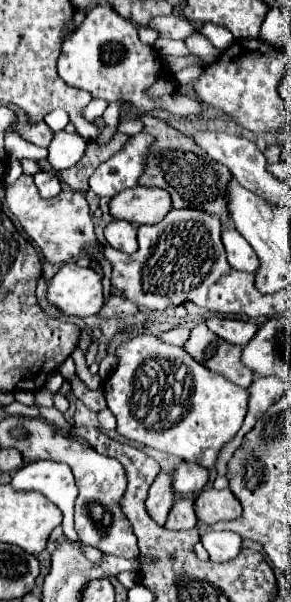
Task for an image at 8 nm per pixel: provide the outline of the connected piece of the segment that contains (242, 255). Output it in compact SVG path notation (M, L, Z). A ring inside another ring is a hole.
M225 229L223 243L225 243L225 251L227 251L227 261L233 269L247 271L247 273L257 271L259 259L255 255L253 247L243 239L243 235L239 235L237 229Z

